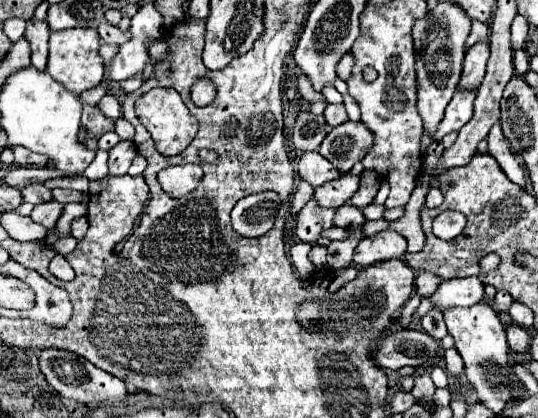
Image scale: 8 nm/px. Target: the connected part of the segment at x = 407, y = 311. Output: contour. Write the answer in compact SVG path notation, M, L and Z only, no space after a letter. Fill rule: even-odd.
M413 295L413 299L409 299L409 303L401 309L401 315L399 315L399 325L401 325L401 327L409 327L409 325L411 325L413 313L415 313L415 309L419 307L419 303L421 303L421 297L419 297L419 295Z

